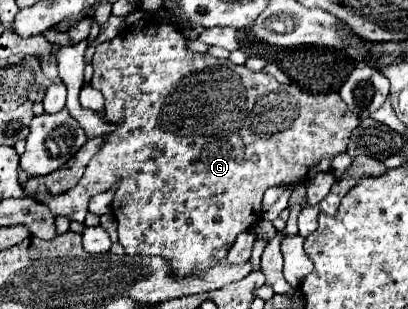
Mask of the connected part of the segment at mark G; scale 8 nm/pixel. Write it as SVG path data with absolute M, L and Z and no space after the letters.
M152 23L152 25L146 25L144 29L122 31L114 39L104 41L96 47L94 57L92 57L92 65L94 65L94 77L92 77L90 85L94 89L102 91L102 95L106 99L106 105L104 105L106 119L110 123L118 123L118 129L114 129L112 133L106 135L104 147L90 159L82 179L72 189L68 189L66 193L60 193L60 195L52 195L44 185L40 185L34 199L44 203L52 211L52 215L64 215L72 221L83 223L88 213L88 201L91 197L110 190L116 181L120 181L120 185L116 189L116 195L114 195L114 201L112 201L112 213L118 221L120 245L124 247L126 255L140 255L140 257L160 255L162 259L168 261L170 275L178 277L178 279L206 275L206 271L210 267L214 267L220 259L226 257L226 253L228 253L230 245L234 243L236 235L242 233L242 231L252 229L260 221L260 217L262 217L262 195L268 187L276 187L276 185L290 187L294 183L300 183L302 179L312 179L320 171L330 171L332 159L336 155L346 153L350 133L360 123L358 115L354 111L348 111L346 103L340 99L338 93L312 95L312 93L300 91L292 83L282 85L274 77L266 75L264 71L250 71L248 67L234 65L228 59L216 59L216 57L210 57L206 53L188 51L188 49L184 49L184 35L172 25Z

